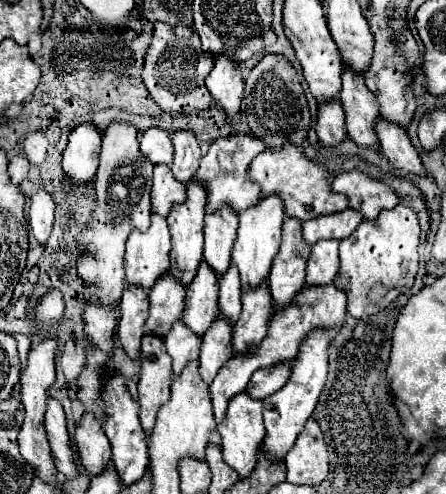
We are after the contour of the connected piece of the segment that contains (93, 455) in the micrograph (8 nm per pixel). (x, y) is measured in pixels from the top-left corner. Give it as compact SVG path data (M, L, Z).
M83 414L81 420L77 422L77 432L75 432L81 464L85 470L95 476L105 470L107 462L111 460L111 446L109 440L103 432L103 424L93 416L93 414Z

